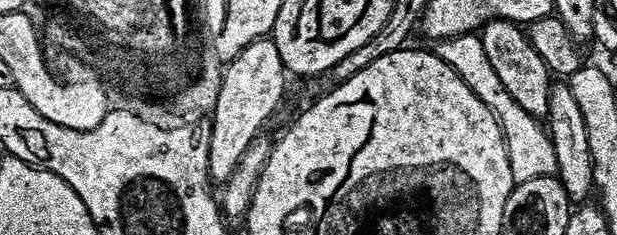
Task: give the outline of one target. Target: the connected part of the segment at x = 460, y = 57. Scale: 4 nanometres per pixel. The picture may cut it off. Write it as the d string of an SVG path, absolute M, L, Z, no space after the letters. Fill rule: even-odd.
M476 32L464 33L448 37L446 41L436 42L435 52L475 95L493 112L497 121L501 125L501 134L505 137L505 146L507 147L507 159L511 163L511 175L514 182L526 181L527 179L539 179L540 177L551 177L557 172L555 163L555 147L549 138L549 130L538 118L531 116L515 99L511 99L507 87L495 75L491 68L491 63L487 60L487 55L483 51L483 43Z

